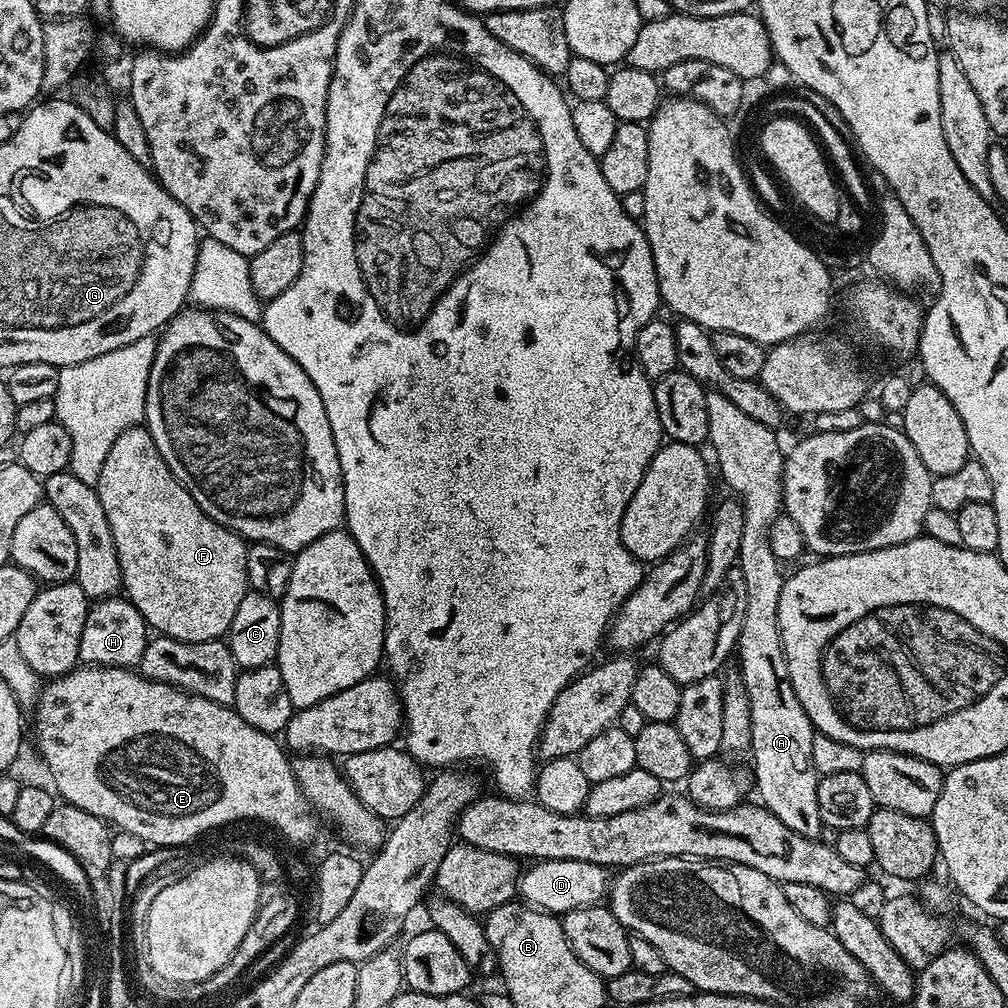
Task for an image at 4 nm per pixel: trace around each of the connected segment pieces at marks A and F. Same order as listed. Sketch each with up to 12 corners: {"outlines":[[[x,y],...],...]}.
{"outlines":[[[708,392],[707,443],[744,511],[750,698],[759,803],[822,832],[814,738],[778,626],[786,576],[768,525],[782,512],[773,429]],[[147,427],[95,486],[120,583],[153,633],[221,639],[248,544]]]}

